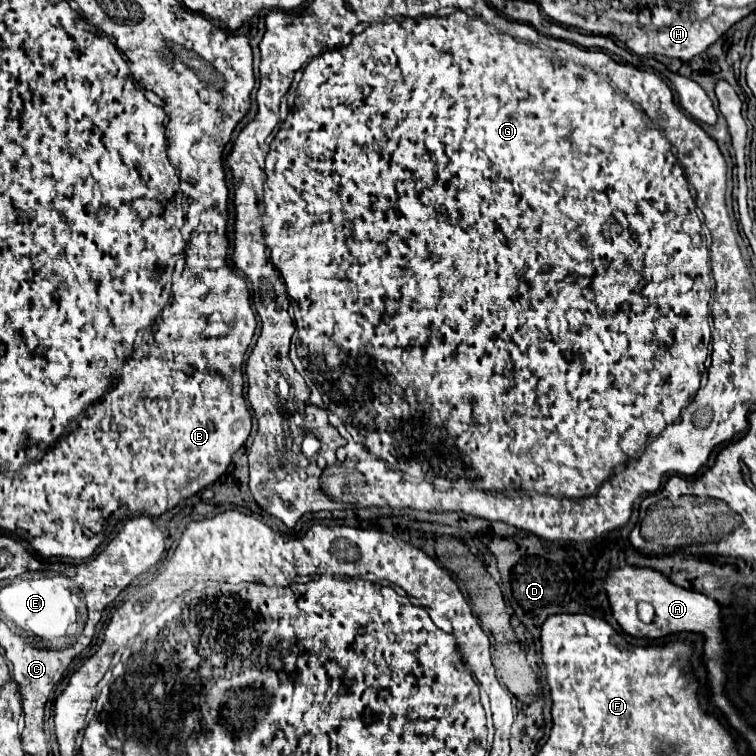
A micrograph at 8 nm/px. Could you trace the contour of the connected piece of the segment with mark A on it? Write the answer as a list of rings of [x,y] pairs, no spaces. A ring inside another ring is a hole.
[[[617,567],[605,575],[605,593],[609,597],[611,611],[615,611],[615,619],[621,629],[631,637],[647,637],[647,639],[661,639],[681,632],[700,633],[705,639],[703,652],[705,659],[727,655],[726,642],[723,639],[723,621],[721,621],[721,607],[705,597],[703,593],[683,589],[671,583],[665,575],[655,569],[647,567]],[[637,601],[651,601],[657,613],[655,623],[647,625],[637,615]]]

